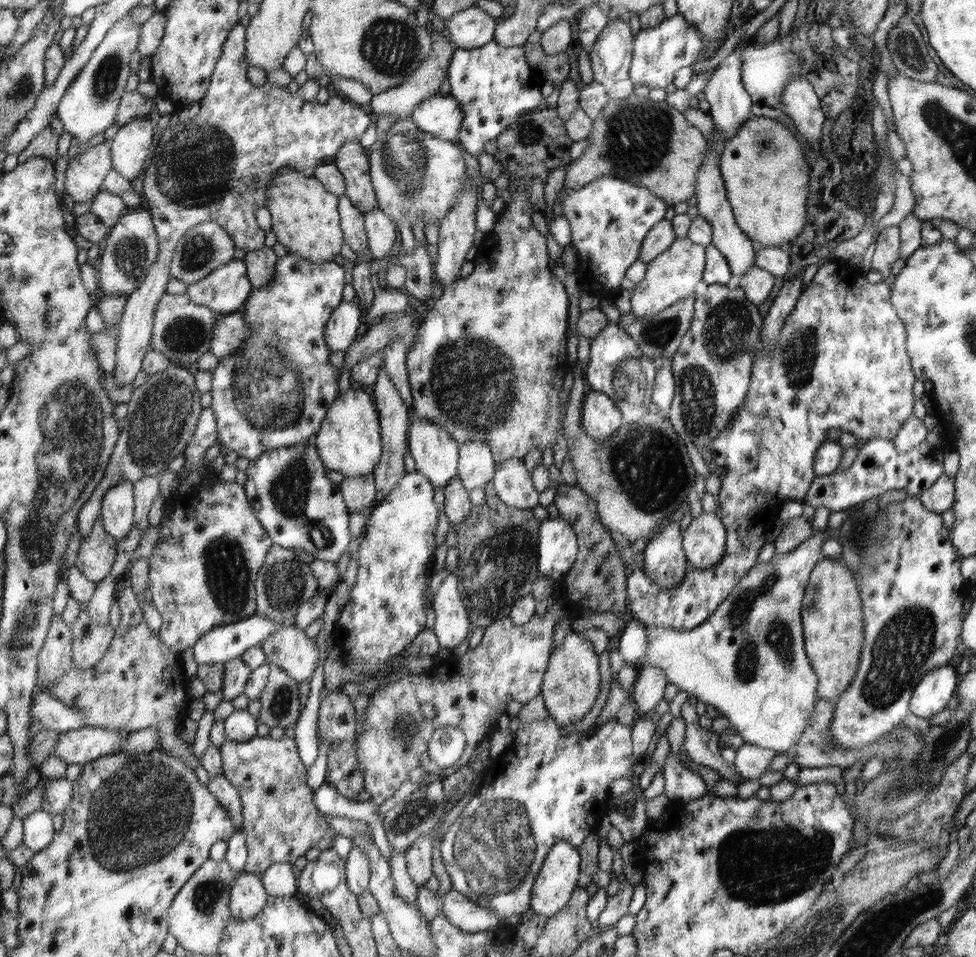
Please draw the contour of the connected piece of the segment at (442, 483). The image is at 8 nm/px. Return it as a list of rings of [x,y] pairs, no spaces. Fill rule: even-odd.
[[[426,419],[411,421],[407,443],[416,471],[428,478],[436,490],[444,490],[458,476],[460,444],[443,426]]]

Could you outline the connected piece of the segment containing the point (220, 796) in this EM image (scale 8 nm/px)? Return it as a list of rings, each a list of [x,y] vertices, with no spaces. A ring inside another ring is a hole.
[[[223,774],[210,776],[207,787],[222,804],[224,810],[228,811],[228,815],[232,816],[232,823],[236,824],[235,829],[243,831],[241,798],[238,789]]]

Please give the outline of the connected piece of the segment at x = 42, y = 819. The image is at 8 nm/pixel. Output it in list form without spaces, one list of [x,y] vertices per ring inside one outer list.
[[[42,810],[34,812],[19,821],[23,829],[23,843],[34,853],[44,850],[55,838],[52,814]]]

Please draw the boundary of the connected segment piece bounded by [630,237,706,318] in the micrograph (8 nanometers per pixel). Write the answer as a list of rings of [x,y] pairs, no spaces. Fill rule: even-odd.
[[[676,238],[675,243],[667,252],[663,253],[647,264],[646,275],[638,286],[631,290],[631,313],[636,318],[647,315],[656,315],[661,310],[667,309],[675,302],[682,301],[695,294],[696,284],[703,279],[706,269],[706,247],[692,243],[690,239]]]

